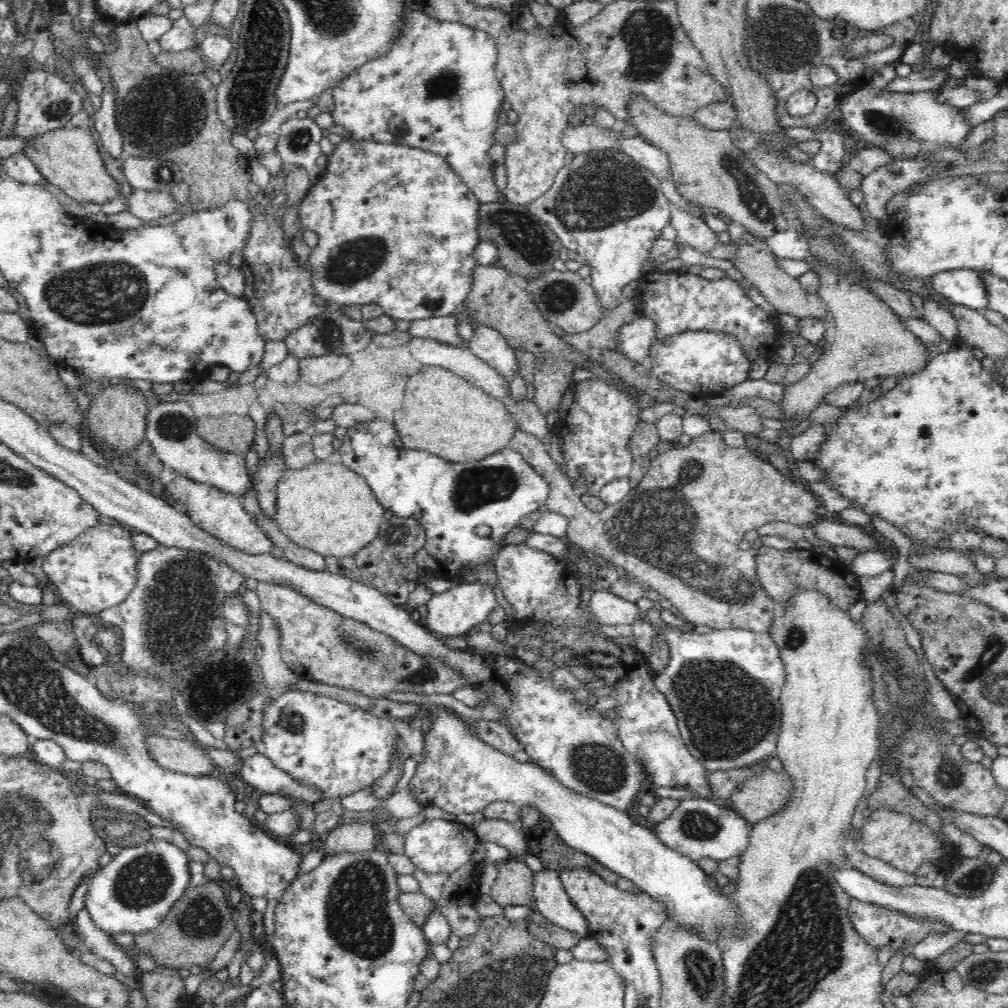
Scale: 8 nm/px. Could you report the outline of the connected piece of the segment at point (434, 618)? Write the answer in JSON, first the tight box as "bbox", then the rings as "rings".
{"bbox":[425,582,499,640],"rings":[[[462,582],[462,586],[455,586],[442,594],[435,594],[428,600],[425,628],[444,640],[448,638],[466,639],[479,624],[488,621],[490,612],[497,606],[499,606],[498,600],[490,585]]]}

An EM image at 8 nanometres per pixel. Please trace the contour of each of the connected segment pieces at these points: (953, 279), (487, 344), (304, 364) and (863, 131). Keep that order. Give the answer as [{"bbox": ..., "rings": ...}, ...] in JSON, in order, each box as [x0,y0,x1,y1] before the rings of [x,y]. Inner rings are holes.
[{"bbox":[926,270,988,310],"rings":[[[974,270],[940,272],[926,281],[934,294],[954,305],[974,310],[988,307],[987,288],[983,278]]]},{"bbox":[469,326,519,385],"rings":[[[479,326],[478,330],[474,331],[469,347],[478,358],[496,369],[511,385],[514,374],[519,372],[519,364],[515,350],[502,336],[498,330]]]},{"bbox":[299,355,350,386],"rings":[[[324,355],[299,359],[300,382],[320,386],[340,378],[350,368],[350,356]]]},{"bbox":[838,83,970,158],"rings":[[[869,83],[842,96],[838,108],[844,122],[868,144],[884,146],[898,158],[914,156],[918,152],[928,154],[940,150],[942,146],[960,144],[970,132],[970,124],[964,122],[962,110],[938,103],[932,91],[899,93]]]}]

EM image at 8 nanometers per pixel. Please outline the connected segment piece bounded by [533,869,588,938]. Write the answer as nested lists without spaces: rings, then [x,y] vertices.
[[[549,869],[535,874],[534,910],[542,913],[550,923],[576,933],[578,938],[587,938],[588,921],[572,904],[558,876],[558,871]]]

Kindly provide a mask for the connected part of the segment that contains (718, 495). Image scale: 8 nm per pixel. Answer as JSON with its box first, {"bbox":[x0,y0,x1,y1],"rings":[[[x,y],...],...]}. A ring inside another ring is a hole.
{"bbox":[510,428,821,634],"rings":[[[518,428],[511,438],[510,447],[516,449],[516,451],[523,456],[523,459],[527,461],[540,476],[543,476],[544,480],[547,480],[548,498],[546,499],[545,506],[547,506],[548,511],[562,514],[562,516],[566,517],[568,529],[563,539],[567,544],[572,543],[574,546],[582,548],[582,550],[588,553],[590,559],[594,554],[614,564],[614,566],[622,567],[625,572],[634,574],[635,580],[647,586],[648,589],[651,588],[658,591],[662,599],[670,600],[673,606],[682,612],[682,618],[686,618],[687,625],[690,628],[696,625],[704,625],[712,629],[751,629],[752,632],[769,634],[769,628],[773,623],[772,616],[774,616],[775,602],[772,600],[772,597],[769,597],[767,592],[764,591],[762,585],[760,585],[760,581],[756,580],[756,562],[754,562],[754,558],[752,558],[752,556],[744,556],[744,552],[740,552],[738,544],[740,544],[740,541],[744,538],[745,533],[752,530],[756,531],[760,527],[768,524],[768,522],[788,522],[802,528],[807,527],[811,522],[816,522],[816,520],[818,520],[816,509],[821,505],[821,499],[818,496],[814,496],[811,491],[804,490],[803,485],[796,486],[796,483],[790,482],[790,478],[787,475],[778,472],[777,468],[771,463],[758,458],[758,456],[748,450],[745,445],[737,448],[728,447],[727,444],[724,444],[723,437],[720,436],[720,433],[715,433],[711,430],[709,433],[704,433],[702,436],[693,438],[686,447],[676,446],[676,448],[668,449],[662,454],[655,454],[654,459],[651,459],[650,468],[645,472],[640,484],[637,484],[636,488],[631,489],[624,500],[616,504],[605,506],[603,511],[596,512],[584,506],[580,494],[576,494],[572,489],[572,482],[567,477],[567,473],[560,471],[558,465],[554,463],[542,439]]]}

